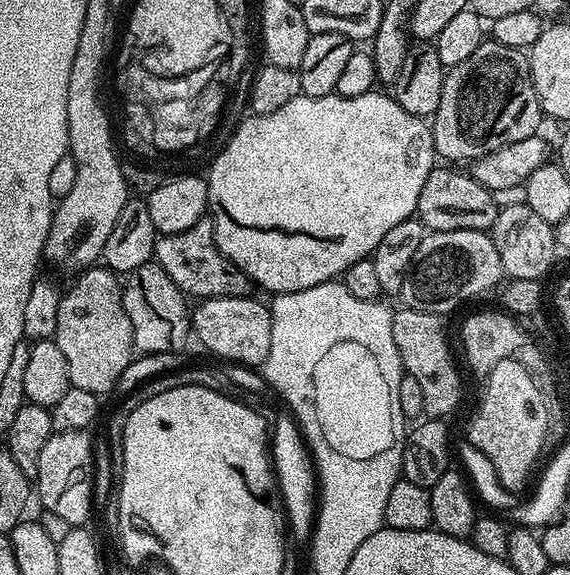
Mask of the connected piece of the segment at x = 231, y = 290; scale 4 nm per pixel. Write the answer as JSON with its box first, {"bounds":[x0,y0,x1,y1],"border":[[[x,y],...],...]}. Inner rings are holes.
{"bounds":[153,214,251,301],"border":[[[206,214],[191,226],[191,230],[183,230],[170,236],[158,235],[153,251],[153,260],[163,270],[167,270],[167,278],[179,286],[186,297],[197,296],[198,301],[210,300],[216,296],[247,296],[251,292],[251,281],[217,249],[213,233],[213,217]]]}

